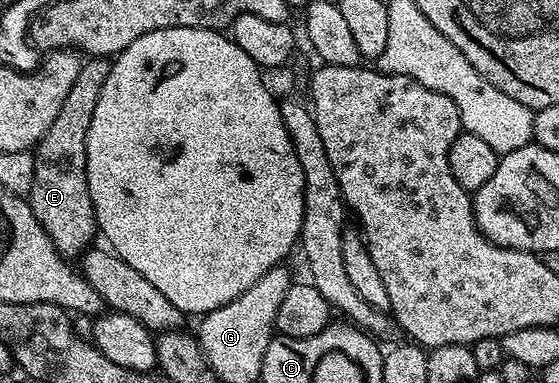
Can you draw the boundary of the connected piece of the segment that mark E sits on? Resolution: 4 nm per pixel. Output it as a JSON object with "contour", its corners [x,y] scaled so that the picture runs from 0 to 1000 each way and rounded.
{"contour":[[[186,146],[148,164],[143,193],[136,193],[136,214],[129,214],[129,235],[122,235],[122,256],[114,256],[114,277],[107,277],[107,298],[100,298],[100,319],[86,329],[79,360],[59,389],[61,452],[50,525],[66,580],[113,674],[145,671],[177,614],[154,473],[154,352],[157,329],[165,329],[165,298],[197,191],[197,170],[199,159]]]}

